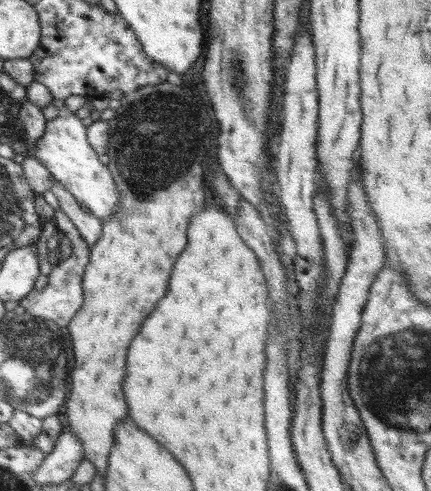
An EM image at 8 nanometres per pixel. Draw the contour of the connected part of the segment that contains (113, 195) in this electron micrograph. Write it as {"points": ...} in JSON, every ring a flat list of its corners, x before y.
{"points":[[62,111,59,116,53,118,50,122,47,121,43,135,34,143,29,156,39,160,40,164,52,177,67,189,75,199,87,206,97,218,101,220,113,218,113,213,117,211,117,203,119,203,119,190,115,187,106,166,99,161,98,155,91,149,86,138,86,127,83,125,81,118,77,118,77,116,67,111]]}

